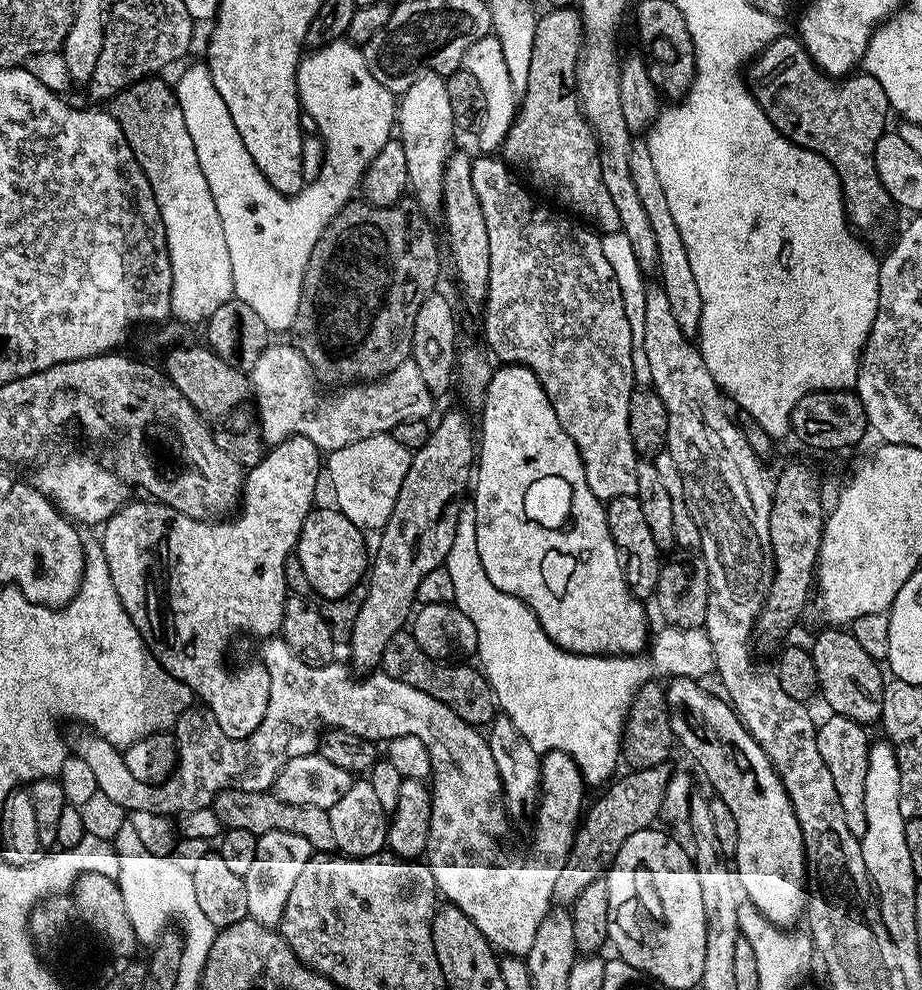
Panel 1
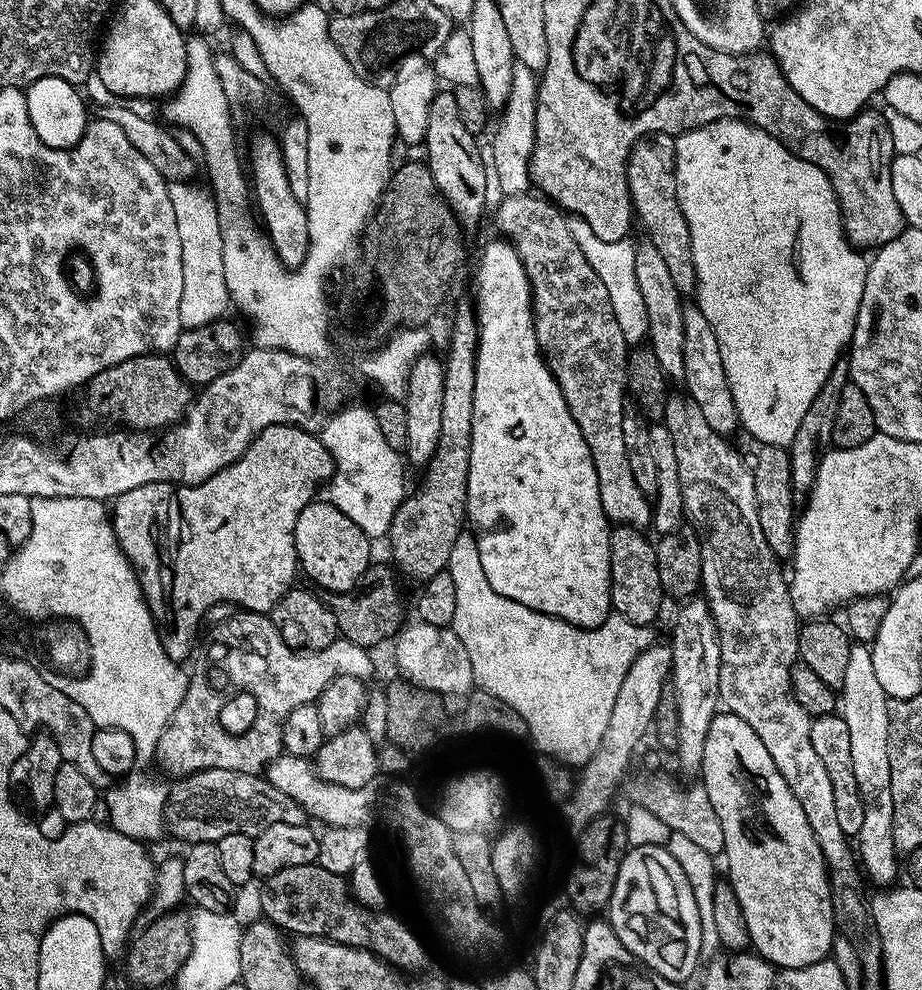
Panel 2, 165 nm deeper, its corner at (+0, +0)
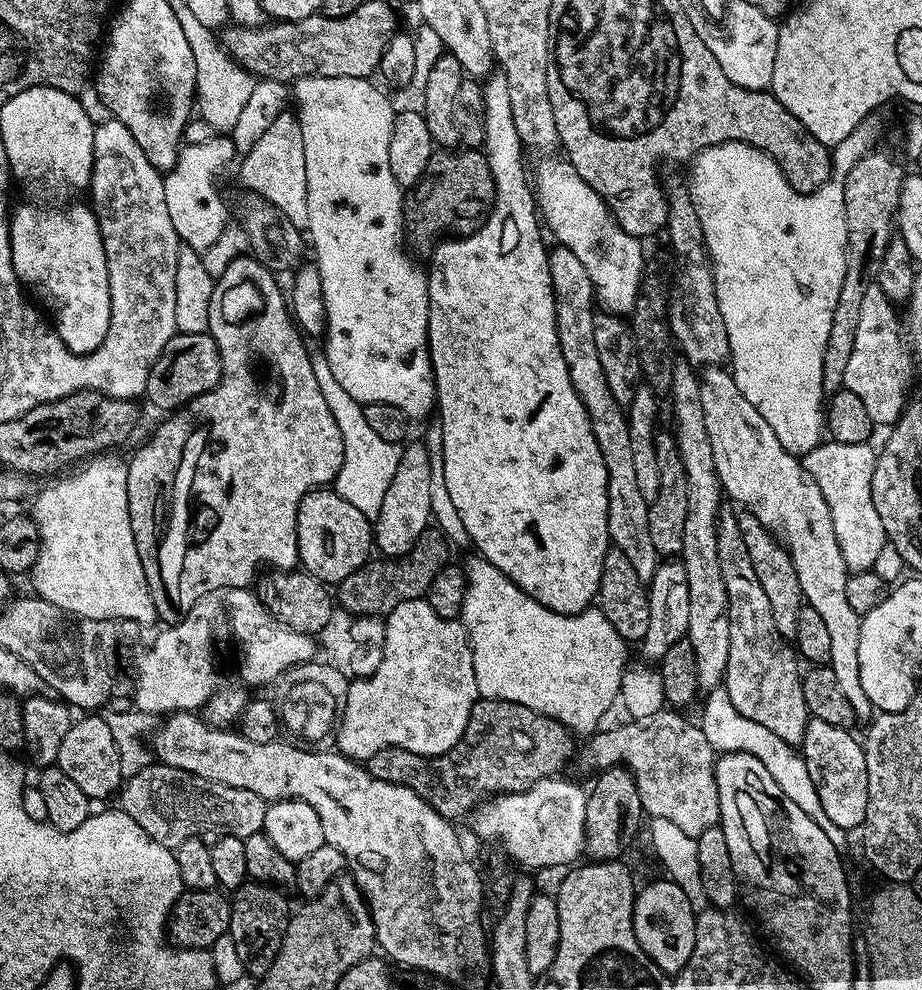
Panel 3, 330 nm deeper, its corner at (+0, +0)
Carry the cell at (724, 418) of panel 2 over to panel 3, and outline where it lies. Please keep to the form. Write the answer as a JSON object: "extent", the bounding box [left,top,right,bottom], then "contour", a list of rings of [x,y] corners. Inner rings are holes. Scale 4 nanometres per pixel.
{"extent":[699,366,874,721],"contour":[[[713,366],[703,369],[699,373],[700,385],[702,386],[702,410],[706,414],[706,434],[710,434],[710,450],[714,450],[714,466],[716,473],[720,479],[723,491],[732,500],[737,500],[752,516],[758,518],[769,532],[775,534],[782,541],[785,548],[788,549],[790,558],[794,562],[794,568],[798,570],[798,586],[802,586],[802,594],[804,595],[804,603],[807,607],[818,610],[818,615],[822,618],[822,623],[826,625],[826,631],[830,637],[830,658],[827,667],[834,670],[834,678],[838,678],[838,687],[842,689],[842,694],[846,694],[850,706],[854,706],[854,714],[857,721],[871,721],[874,715],[874,709],[870,698],[866,698],[866,690],[862,690],[862,674],[858,674],[858,638],[860,637],[861,617],[850,606],[850,601],[846,598],[846,582],[849,578],[849,570],[846,562],[842,558],[842,550],[838,546],[838,538],[834,534],[834,522],[830,518],[830,506],[826,506],[826,498],[822,498],[822,490],[818,490],[818,486],[808,477],[808,472],[804,469],[803,463],[791,452],[784,449],[784,444],[778,442],[778,434],[774,434],[774,430],[770,430],[770,425],[766,423],[766,418],[762,418],[762,414],[758,414],[758,410],[754,410],[754,406],[750,406],[750,402],[746,402],[746,398],[742,398],[742,390],[738,390],[738,386],[734,382],[731,371],[724,366]]]}

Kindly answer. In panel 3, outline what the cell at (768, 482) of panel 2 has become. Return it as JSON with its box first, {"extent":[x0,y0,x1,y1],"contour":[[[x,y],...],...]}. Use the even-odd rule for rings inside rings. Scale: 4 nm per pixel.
{"extent":[739,514,805,641],"contour":[[[751,514],[739,517],[740,533],[744,536],[746,550],[750,554],[750,562],[754,562],[754,574],[758,574],[758,583],[770,602],[770,614],[774,614],[774,626],[783,634],[784,639],[795,641],[798,634],[798,614],[805,607],[802,586],[798,586],[798,570],[790,558],[788,549],[768,528]]]}

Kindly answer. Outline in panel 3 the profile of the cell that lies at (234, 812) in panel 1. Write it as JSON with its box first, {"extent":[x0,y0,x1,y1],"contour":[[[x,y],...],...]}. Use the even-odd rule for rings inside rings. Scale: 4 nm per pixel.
{"extent":[119,762,269,850],"contour":[[[151,762],[123,781],[119,789],[119,807],[134,818],[154,841],[173,850],[186,838],[217,836],[253,836],[264,827],[269,801],[254,790],[238,790],[238,786],[222,786],[210,778],[198,778],[181,768]]]}

